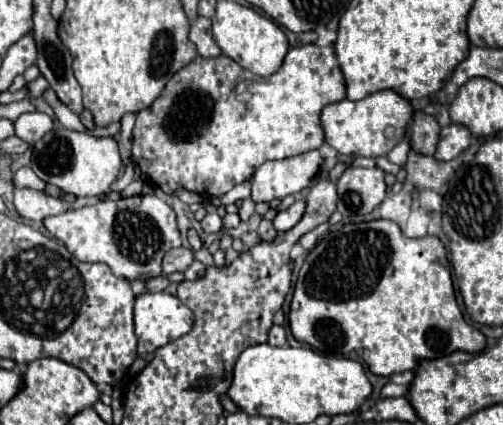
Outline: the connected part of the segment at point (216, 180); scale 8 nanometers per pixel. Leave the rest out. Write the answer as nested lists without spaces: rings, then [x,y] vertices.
[[[310,43],[292,47],[280,71],[270,77],[252,75],[224,53],[216,59],[196,57],[166,83],[160,97],[148,109],[136,113],[132,157],[164,193],[188,189],[200,195],[204,193],[206,197],[222,197],[234,185],[250,179],[264,161],[286,159],[318,149],[324,143],[320,111],[324,105],[342,101],[344,97],[346,83],[332,45],[318,47]]]

